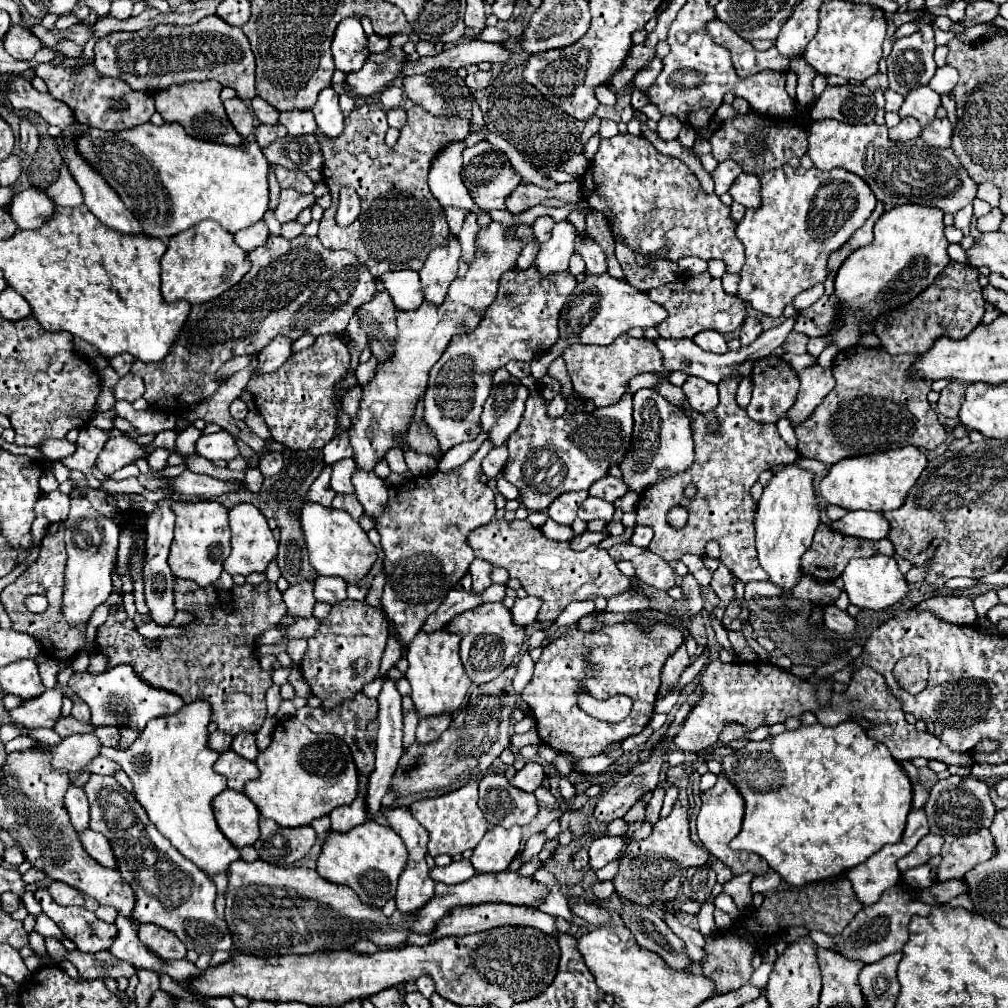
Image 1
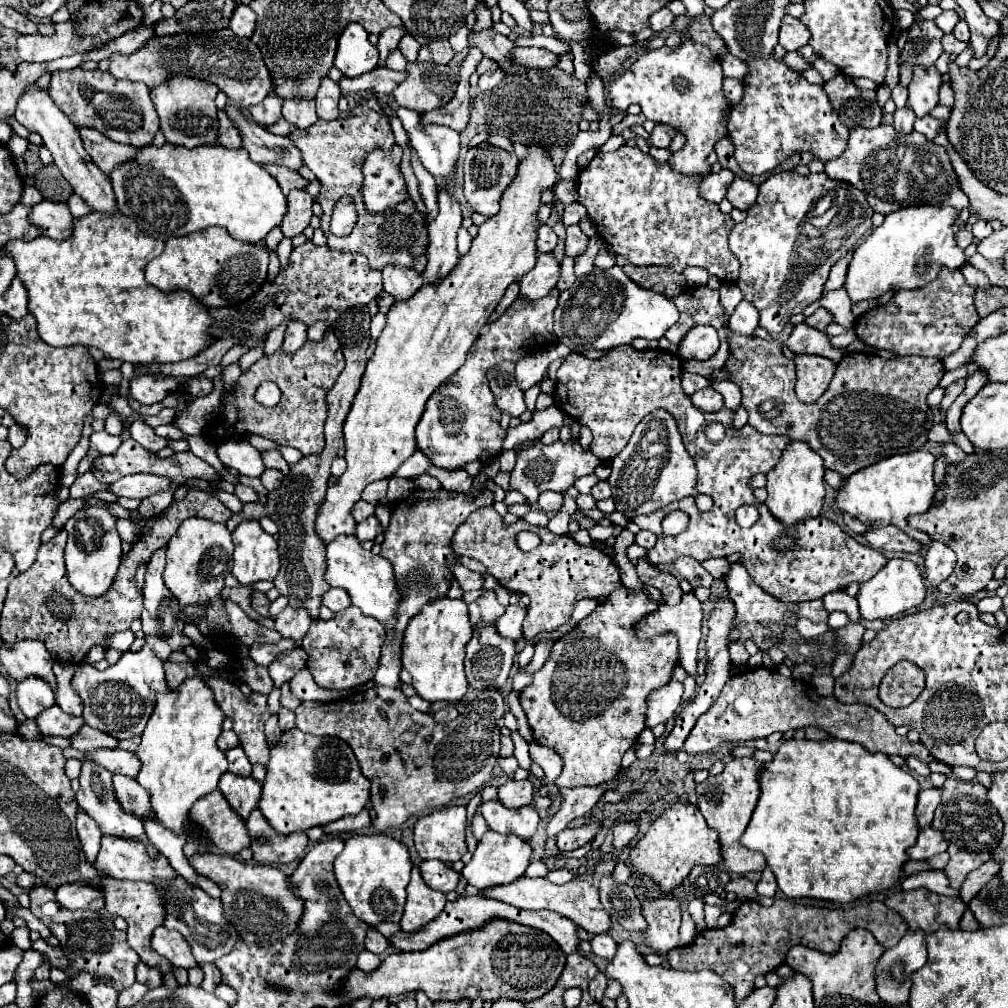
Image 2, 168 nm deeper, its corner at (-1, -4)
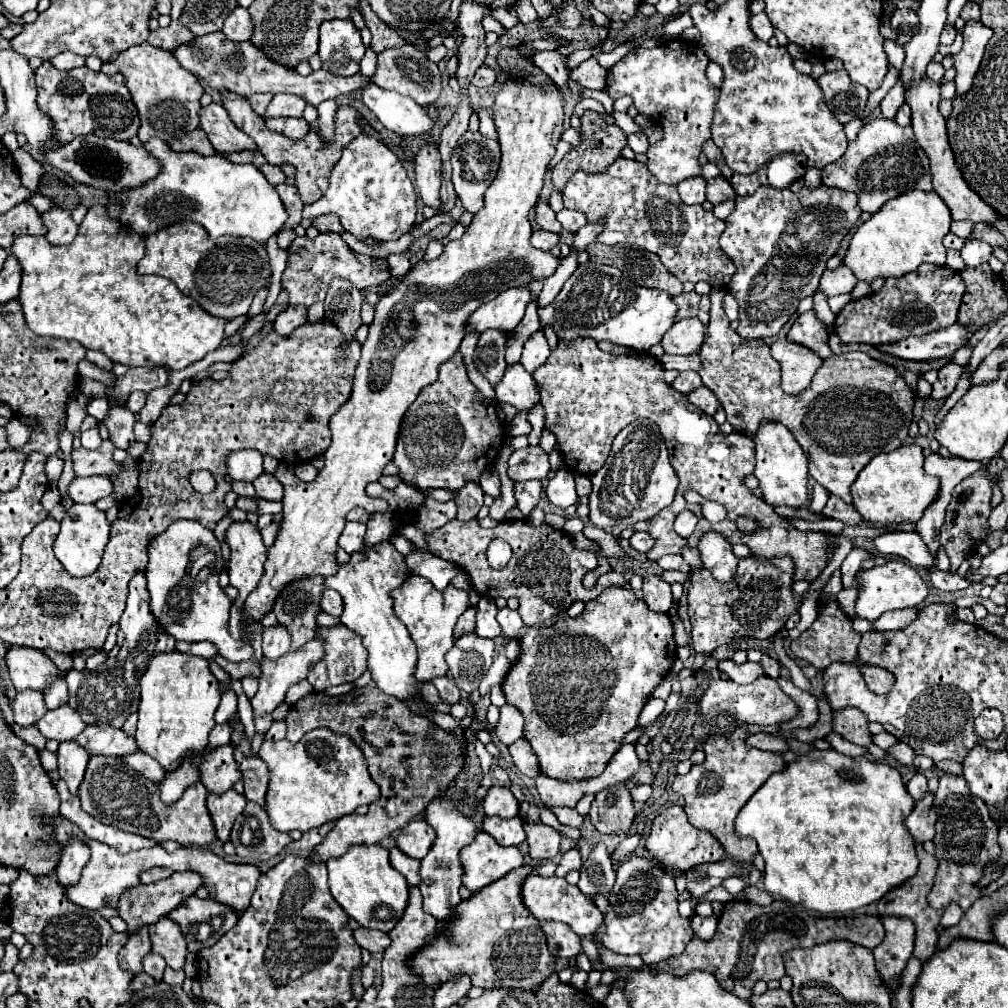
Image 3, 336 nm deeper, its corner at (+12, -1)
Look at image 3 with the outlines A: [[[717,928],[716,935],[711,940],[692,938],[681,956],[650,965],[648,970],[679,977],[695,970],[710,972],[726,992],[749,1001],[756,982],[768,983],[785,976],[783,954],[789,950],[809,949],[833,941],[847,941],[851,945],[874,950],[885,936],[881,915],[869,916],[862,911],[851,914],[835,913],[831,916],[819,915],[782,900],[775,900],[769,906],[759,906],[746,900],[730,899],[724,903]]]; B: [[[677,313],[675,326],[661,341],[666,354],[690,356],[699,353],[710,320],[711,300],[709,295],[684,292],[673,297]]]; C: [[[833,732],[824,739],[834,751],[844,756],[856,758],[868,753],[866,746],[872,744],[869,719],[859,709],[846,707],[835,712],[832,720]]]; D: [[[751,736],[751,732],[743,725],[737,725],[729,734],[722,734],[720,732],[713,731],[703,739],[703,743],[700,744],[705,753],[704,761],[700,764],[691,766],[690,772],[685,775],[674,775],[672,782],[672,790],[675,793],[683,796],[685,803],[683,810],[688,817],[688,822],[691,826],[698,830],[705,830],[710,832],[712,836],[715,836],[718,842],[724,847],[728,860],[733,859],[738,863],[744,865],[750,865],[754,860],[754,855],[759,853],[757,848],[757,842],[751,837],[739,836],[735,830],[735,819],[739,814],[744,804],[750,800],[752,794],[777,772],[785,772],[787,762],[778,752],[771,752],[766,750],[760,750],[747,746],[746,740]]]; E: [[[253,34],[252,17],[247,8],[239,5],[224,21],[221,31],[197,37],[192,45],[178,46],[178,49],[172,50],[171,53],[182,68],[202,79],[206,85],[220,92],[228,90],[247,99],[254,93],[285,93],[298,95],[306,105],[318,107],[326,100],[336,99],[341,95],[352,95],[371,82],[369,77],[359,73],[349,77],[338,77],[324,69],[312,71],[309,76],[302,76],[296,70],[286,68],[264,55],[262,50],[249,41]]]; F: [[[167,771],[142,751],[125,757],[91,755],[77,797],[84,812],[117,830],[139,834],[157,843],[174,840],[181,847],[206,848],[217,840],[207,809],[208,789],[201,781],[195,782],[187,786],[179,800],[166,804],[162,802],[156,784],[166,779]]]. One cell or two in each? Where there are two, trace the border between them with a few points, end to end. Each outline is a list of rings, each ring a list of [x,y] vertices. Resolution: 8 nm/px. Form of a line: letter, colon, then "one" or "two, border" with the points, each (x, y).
A: one
B: two, border (677, 321), (693, 316), (697, 317), (705, 325)
C: two, border (833, 732), (836, 731), (848, 741), (865, 746)
D: one
E: two, border (221, 30), (234, 41), (248, 41)
F: two, border (125, 757), (124, 760), (132, 768), (156, 783)

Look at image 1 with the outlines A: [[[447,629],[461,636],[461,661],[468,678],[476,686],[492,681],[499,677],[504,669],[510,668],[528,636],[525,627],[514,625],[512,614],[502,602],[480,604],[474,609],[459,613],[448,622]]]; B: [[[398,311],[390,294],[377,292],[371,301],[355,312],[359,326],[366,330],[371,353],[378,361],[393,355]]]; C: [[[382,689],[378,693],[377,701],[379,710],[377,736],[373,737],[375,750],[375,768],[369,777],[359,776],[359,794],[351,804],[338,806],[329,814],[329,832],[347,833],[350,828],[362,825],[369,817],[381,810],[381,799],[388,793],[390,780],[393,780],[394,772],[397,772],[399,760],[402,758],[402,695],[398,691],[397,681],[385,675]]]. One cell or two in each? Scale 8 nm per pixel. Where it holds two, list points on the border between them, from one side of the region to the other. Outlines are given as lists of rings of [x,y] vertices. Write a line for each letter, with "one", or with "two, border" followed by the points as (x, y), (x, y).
A: one
B: one
C: two, border (369, 777), (365, 788), (364, 803), (365, 810), (370, 816)

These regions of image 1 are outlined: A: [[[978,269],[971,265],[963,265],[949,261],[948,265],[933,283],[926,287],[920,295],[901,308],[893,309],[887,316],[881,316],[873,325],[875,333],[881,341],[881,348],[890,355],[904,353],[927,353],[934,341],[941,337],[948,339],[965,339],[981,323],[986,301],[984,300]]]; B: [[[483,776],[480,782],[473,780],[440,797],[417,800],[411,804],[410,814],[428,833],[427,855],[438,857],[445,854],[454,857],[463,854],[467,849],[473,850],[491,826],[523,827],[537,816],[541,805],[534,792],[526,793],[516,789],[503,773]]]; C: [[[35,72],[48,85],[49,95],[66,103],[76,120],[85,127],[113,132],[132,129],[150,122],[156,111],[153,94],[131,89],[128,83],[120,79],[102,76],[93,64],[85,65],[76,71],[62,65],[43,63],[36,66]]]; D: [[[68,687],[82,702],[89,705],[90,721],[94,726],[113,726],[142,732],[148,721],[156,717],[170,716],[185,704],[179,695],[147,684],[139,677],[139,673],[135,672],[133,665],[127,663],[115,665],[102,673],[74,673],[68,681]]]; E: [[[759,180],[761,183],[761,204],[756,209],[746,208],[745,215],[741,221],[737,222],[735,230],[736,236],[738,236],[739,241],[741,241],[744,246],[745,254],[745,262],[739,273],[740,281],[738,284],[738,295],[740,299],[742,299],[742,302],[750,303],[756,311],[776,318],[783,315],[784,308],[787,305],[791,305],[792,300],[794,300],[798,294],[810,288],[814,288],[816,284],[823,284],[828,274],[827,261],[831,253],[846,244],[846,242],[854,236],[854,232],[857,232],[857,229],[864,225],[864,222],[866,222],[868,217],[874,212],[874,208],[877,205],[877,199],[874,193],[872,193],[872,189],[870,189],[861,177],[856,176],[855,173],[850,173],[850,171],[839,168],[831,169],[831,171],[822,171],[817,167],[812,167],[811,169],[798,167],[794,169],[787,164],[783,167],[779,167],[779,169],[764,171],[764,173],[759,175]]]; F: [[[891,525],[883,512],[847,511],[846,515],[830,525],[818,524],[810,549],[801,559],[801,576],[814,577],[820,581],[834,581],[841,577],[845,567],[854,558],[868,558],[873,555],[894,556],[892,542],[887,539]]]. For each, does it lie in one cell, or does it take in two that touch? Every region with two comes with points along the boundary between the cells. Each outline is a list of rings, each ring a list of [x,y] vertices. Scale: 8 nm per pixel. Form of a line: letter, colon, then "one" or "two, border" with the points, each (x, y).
A: one
B: two, border (479, 782), (477, 806), (490, 826)
C: one
D: one
E: one
F: two, border (828, 526), (837, 532), (868, 540), (886, 538)

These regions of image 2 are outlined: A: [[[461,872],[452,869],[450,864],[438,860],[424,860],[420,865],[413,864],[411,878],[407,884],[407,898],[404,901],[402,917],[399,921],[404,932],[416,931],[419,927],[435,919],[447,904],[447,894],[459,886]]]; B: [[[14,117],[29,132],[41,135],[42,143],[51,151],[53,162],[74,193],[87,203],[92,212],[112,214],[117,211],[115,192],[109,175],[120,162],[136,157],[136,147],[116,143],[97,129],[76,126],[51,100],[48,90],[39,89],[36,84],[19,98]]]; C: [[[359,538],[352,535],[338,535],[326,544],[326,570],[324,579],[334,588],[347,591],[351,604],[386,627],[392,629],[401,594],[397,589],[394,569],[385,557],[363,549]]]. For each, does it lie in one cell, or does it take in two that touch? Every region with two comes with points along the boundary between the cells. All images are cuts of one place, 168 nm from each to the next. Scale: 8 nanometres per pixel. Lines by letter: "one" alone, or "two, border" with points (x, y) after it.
A: two, border (418, 865), (422, 880), (431, 888), (446, 894)
B: two, border (76, 126), (76, 131), (84, 146), (84, 150), (108, 175)
C: one

